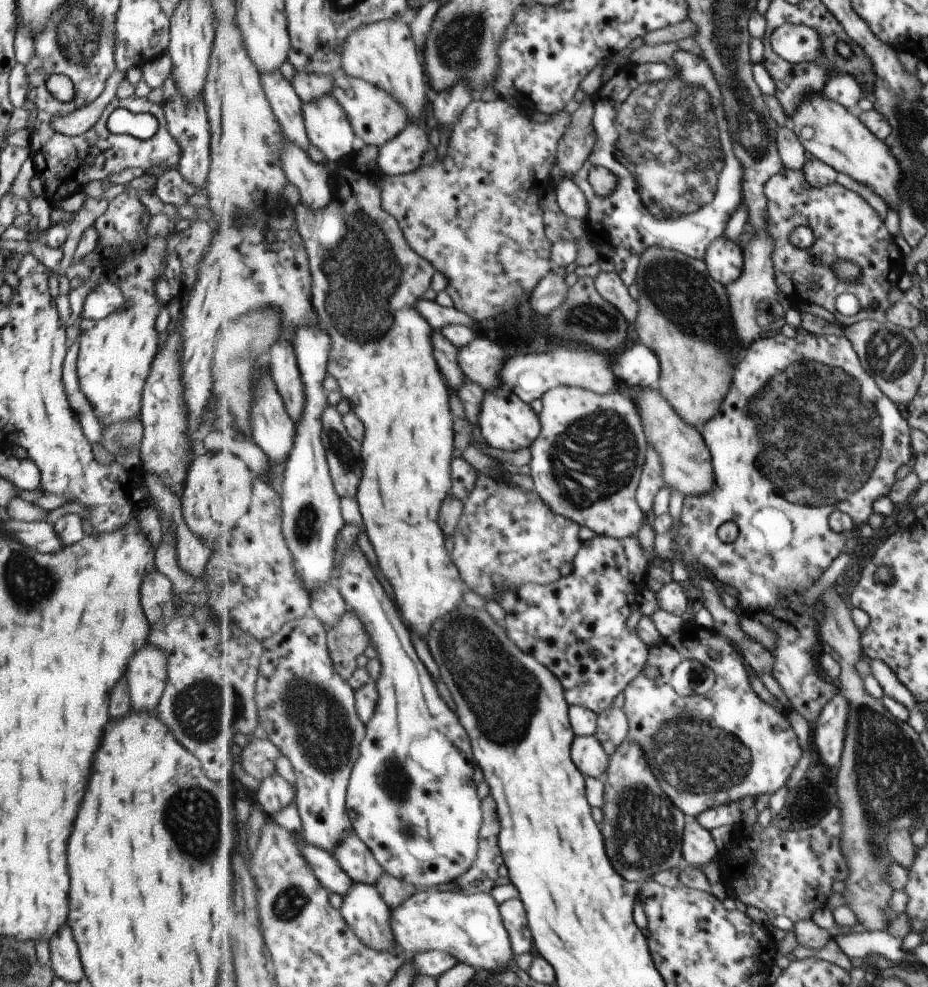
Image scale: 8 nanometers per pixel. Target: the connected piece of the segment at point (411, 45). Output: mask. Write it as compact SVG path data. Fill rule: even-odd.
M385 19L360 26L344 46L341 73L371 81L386 90L408 110L413 121L418 121L428 108L428 79L423 58L412 27L405 22Z

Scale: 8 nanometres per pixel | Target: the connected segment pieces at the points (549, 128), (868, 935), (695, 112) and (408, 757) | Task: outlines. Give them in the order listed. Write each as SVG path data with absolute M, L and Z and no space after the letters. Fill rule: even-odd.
M478 96L467 105L467 108L456 122L449 139L446 158L436 162L429 169L422 166L415 172L406 175L383 176L382 205L384 209L389 211L389 214L392 214L400 222L406 238L412 245L412 249L416 250L417 254L423 258L429 259L429 262L433 263L436 270L445 274L449 279L446 292L453 300L458 311L465 310L469 316L480 322L488 319L511 317L520 308L520 305L527 306L529 295L533 292L533 288L537 286L537 282L541 282L541 278L545 278L551 272L553 268L553 244L545 234L545 210L541 210L541 202L545 202L545 194L549 194L549 190L554 190L555 182L552 171L557 164L557 153L561 137L571 124L572 114L568 114L563 110L555 112L548 122L537 124L529 116L522 114L513 106L509 106L502 98L497 98L495 101L486 101Z
M882 930L838 934L833 940L848 958L865 959L867 956L882 954L887 960L897 963L906 954L901 949L901 940Z
M677 49L675 56L672 58L672 62L678 67L681 73L675 70L670 71L669 64L666 62L641 63L640 65L628 63L626 66L620 67L611 81L611 84L609 84L609 87L600 91L600 93L594 97L594 129L596 132L594 151L591 153L589 160L584 164L584 167L579 169L575 175L571 176L585 191L585 194L590 200L590 219L585 221L589 239L595 246L597 252L599 252L599 256L604 259L606 258L614 264L615 271L622 276L622 279L628 287L639 281L641 259L643 254L645 254L649 248L652 248L653 245L661 245L668 249L675 249L693 258L705 260L708 248L712 245L712 242L716 241L719 237L725 236L733 213L735 213L736 210L740 208L740 204L744 202L744 163L741 162L741 159L736 155L734 149L735 142L730 135L730 122L726 118L727 114L725 114L723 106L722 88L713 72L712 66L705 57L682 49ZM594 166L604 166L618 176L617 188L613 191L611 196L603 198L594 191L590 183L590 170Z
M361 546L354 547L351 551L347 550L344 553L344 562L342 568L335 579L337 588L342 592L347 606L351 611L355 611L360 619L364 622L367 632L370 634L371 642L379 653L381 661L381 676L378 681L378 691L380 697L375 716L366 723L368 731L363 742L360 744L360 757L357 764L354 766L350 785L348 786L348 813L352 818L355 834L365 842L365 844L376 855L376 859L384 866L387 875L406 880L408 883L414 884L419 890L424 891L426 888L431 889L431 886L437 884L445 884L445 882L455 882L462 874L468 872L472 868L473 863L477 860L480 852L480 832L484 828L484 805L483 800L477 794L477 784L475 784L475 758L473 758L473 748L471 748L471 738L467 734L467 730L461 726L459 716L445 704L445 700L441 698L440 690L434 682L434 678L427 670L427 666L421 662L421 658L417 656L417 650L413 646L413 638L409 628L405 628L404 620L401 614L395 608L393 600L387 596L387 592L383 590L381 582L375 576L373 566L369 564L369 560L365 553L361 550Z

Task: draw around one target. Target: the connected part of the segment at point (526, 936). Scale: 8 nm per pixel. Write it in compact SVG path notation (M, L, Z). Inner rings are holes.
M508 900L500 905L500 913L507 927L514 953L531 953L533 948L533 934L527 922L527 912L521 900Z

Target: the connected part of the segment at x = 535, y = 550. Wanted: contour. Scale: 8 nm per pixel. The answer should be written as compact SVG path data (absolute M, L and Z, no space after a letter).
M498 464L500 476L497 479L480 473L475 490L465 502L463 516L453 537L451 560L457 566L467 589L474 591L487 601L495 600L500 591L512 588L518 591L529 583L548 585L561 576L563 564L573 564L583 542L579 540L579 527L575 521L553 512L537 491L525 492L519 485L513 485L507 473Z

